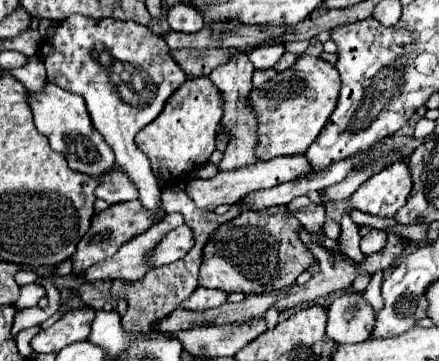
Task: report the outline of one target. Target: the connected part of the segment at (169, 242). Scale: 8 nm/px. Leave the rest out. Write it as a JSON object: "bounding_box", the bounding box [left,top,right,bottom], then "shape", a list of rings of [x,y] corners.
{"bounding_box":[152,225,194,267],"shape":[[[188,225],[176,227],[156,247],[156,253],[152,255],[152,267],[162,267],[182,259],[194,247],[194,243],[194,233]]]}

